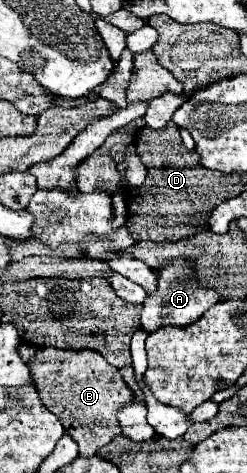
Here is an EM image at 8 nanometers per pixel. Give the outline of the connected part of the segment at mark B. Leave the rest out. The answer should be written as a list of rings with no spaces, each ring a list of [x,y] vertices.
[[[44,347],[40,349],[40,361],[33,364],[31,374],[42,403],[62,421],[66,433],[78,443],[82,457],[96,455],[100,447],[120,435],[118,413],[122,407],[134,403],[134,391],[124,383],[120,371],[106,363],[98,351]]]

